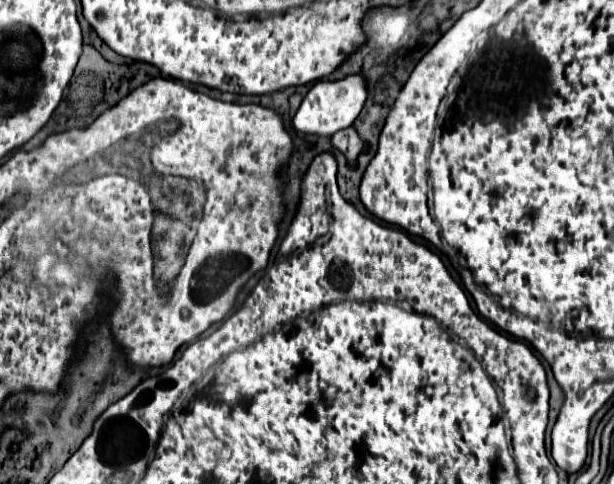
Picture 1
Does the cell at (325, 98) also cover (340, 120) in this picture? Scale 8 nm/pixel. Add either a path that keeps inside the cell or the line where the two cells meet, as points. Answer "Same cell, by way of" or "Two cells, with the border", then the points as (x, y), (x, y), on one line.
Same cell, by way of (340, 118)

